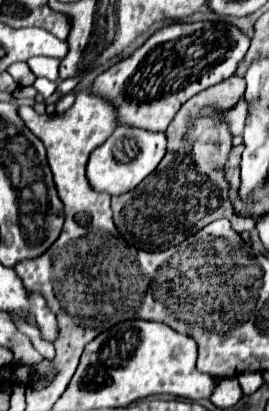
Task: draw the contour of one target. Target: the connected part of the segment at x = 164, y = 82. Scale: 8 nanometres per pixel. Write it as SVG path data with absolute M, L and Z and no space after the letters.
M175 23L147 39L131 57L101 73L91 93L117 107L117 125L165 131L181 105L199 91L231 77L249 49L249 37L227 23Z

